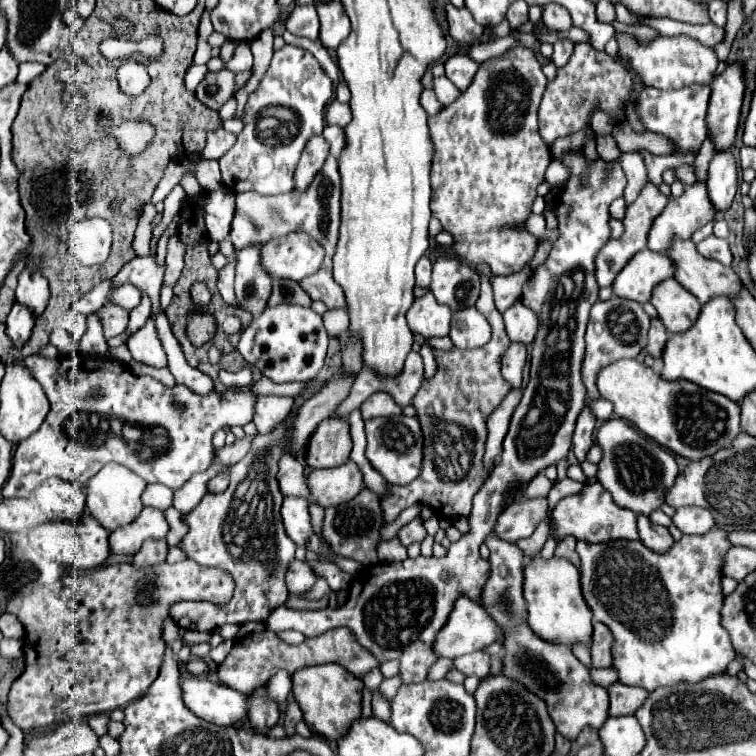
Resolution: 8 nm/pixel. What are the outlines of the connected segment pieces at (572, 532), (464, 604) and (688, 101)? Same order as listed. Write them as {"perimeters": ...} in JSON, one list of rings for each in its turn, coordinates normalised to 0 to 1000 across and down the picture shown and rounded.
{"perimeters":[[[[790,638],[779,640],[766,653],[742,659],[731,672],[731,688],[726,690],[726,696],[737,720],[750,709],[758,709],[763,717],[779,717],[779,720],[803,720],[808,714],[845,714],[843,680],[816,669],[808,653]]],[[[610,791],[583,833],[583,841],[578,841],[578,868],[604,870],[639,860],[663,847],[663,836],[663,828],[634,799]]],[[[917,111],[909,116],[901,116],[901,122],[874,122],[869,116],[851,116],[843,127],[845,135],[845,153],[856,172],[872,175],[877,180],[885,180],[898,201],[901,198],[925,198],[935,179],[934,149],[939,131],[940,116],[935,112]]]]}

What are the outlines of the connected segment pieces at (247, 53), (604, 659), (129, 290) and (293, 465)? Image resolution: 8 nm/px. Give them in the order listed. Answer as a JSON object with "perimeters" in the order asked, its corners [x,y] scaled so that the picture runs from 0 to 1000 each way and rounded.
{"perimeters":[[[[316,56],[313,63],[311,63],[311,71],[308,77],[300,82],[300,90],[306,95],[321,95],[321,93],[332,93],[335,87],[335,71],[332,71],[332,63],[327,56]]],[[[784,823],[784,852],[782,852],[782,865],[784,865],[784,884],[803,884],[811,878],[811,849],[813,841],[800,825]]],[[[160,378],[160,381],[155,381],[152,386],[149,386],[149,392],[147,392],[147,397],[142,397],[142,402],[147,402],[147,405],[160,405],[160,407],[165,407],[165,410],[176,410],[181,402],[184,402],[184,397],[187,397],[187,386],[181,384],[181,381],[176,381],[176,378]]],[[[377,601],[369,608],[369,624],[366,624],[366,638],[369,648],[374,656],[409,656],[409,648],[403,646],[403,627],[401,627],[401,614]]]]}

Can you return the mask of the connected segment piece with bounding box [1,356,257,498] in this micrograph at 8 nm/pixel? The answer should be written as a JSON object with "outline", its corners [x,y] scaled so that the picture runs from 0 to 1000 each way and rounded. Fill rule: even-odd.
{"outline":[[[36,471],[33,481],[54,505],[67,542],[57,566],[21,590],[15,630],[1,648],[7,659],[30,659],[67,630],[110,646],[142,611],[163,614],[197,640],[210,638],[234,648],[255,627],[271,624],[284,614],[282,574],[298,563],[324,563],[335,556],[337,545],[340,521],[332,516],[261,521],[242,508],[221,513],[202,497],[179,497],[149,474],[107,476],[107,471],[78,471],[75,476],[60,476]],[[229,529],[242,534],[245,542],[237,545]],[[102,545],[118,553],[118,577],[110,585],[94,582],[86,569],[86,558]],[[171,561],[176,563],[176,574],[165,569]]]}

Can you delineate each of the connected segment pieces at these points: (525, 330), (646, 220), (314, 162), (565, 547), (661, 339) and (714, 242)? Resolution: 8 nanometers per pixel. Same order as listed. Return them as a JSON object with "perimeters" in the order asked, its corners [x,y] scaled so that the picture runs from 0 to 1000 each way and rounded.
{"perimeters":[[[[684,397],[679,405],[673,405],[665,413],[665,423],[668,423],[668,437],[676,452],[689,452],[694,458],[705,455],[713,423],[702,407],[697,407],[689,397]]],[[[856,238],[856,243],[851,246],[851,251],[845,254],[845,262],[829,275],[829,283],[824,288],[824,312],[821,315],[806,315],[803,323],[792,331],[790,341],[787,341],[787,368],[790,368],[790,376],[792,381],[800,381],[800,378],[808,378],[813,365],[821,360],[821,354],[851,328],[856,328],[856,312],[858,312],[858,304],[864,299],[864,291],[877,280],[880,270],[882,270],[882,259],[877,259],[869,246]]],[[[417,180],[414,185],[409,185],[409,190],[403,193],[403,201],[398,204],[398,212],[393,217],[390,233],[388,233],[393,254],[403,254],[411,246],[414,235],[430,217],[433,201],[435,201],[435,193],[427,185],[427,180]]],[[[747,714],[747,717],[742,717],[737,725],[734,725],[734,735],[737,738],[750,738],[753,743],[758,743],[763,751],[766,751],[766,735],[763,735],[763,730],[761,730],[761,717],[758,714]]],[[[861,421],[861,434],[858,434],[858,450],[856,450],[856,466],[864,471],[864,474],[874,474],[874,458],[880,455],[880,444],[882,444],[882,437],[880,431],[874,429],[872,421]]],[[[938,312],[930,320],[925,320],[922,323],[922,331],[925,331],[927,339],[940,341],[940,344],[948,344],[948,347],[954,347],[959,352],[967,352],[967,347],[970,347],[970,339],[967,339],[967,331],[964,331],[962,317],[954,317],[948,312]]]]}

